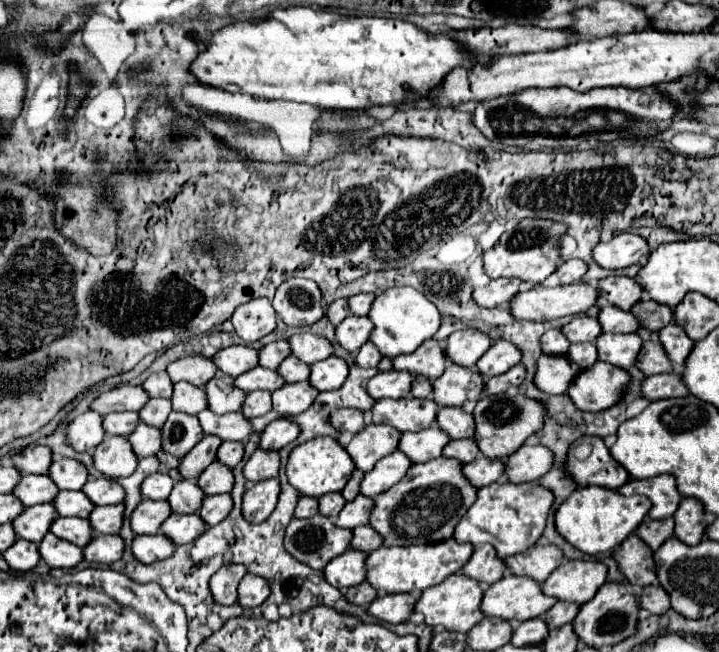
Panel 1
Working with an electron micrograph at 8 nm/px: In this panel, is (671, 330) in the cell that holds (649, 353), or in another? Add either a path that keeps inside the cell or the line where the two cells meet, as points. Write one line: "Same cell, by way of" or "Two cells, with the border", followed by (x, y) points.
Two cells, with the border (655, 337), (659, 340), (659, 345), (663, 348), (663, 353), (667, 356), (667, 359), (670, 359), (671, 363), (675, 365), (677, 368)

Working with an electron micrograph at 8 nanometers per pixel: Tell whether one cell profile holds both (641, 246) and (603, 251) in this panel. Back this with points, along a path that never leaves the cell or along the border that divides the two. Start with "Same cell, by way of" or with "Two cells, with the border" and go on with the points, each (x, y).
Same cell, by way of (618, 246)

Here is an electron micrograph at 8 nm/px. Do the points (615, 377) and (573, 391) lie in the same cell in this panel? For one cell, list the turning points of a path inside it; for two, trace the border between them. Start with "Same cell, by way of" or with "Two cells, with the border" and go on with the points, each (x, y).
Same cell, by way of (609, 385)

